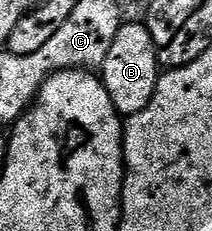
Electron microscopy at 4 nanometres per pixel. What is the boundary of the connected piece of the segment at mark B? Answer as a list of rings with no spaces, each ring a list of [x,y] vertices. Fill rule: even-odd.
[[[122,22],[119,33],[115,33],[115,42],[111,44],[111,49],[107,53],[107,61],[99,69],[99,74],[107,93],[111,93],[111,101],[115,109],[122,117],[147,109],[157,88],[159,64],[155,41],[144,22]]]

